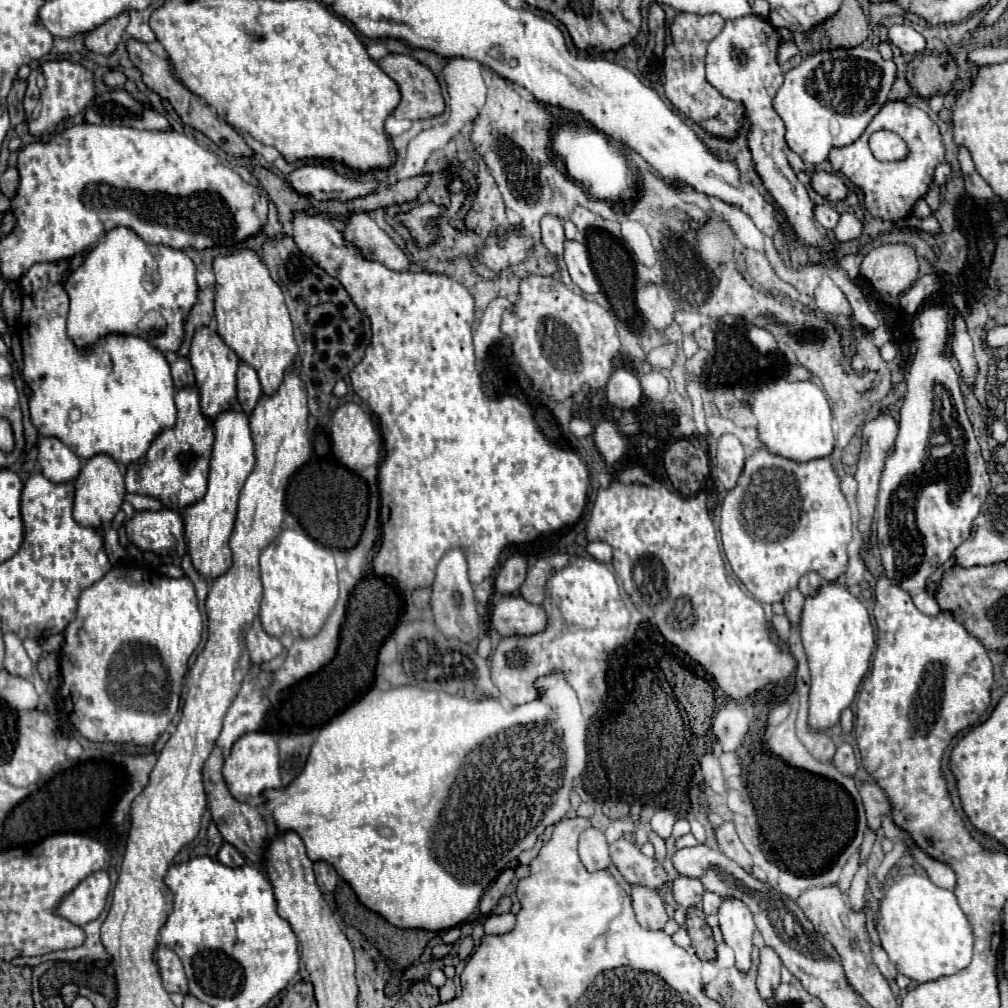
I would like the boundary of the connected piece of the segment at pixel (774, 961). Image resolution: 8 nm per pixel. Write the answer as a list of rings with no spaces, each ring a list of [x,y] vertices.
[[[763,946],[759,950],[759,968],[757,968],[757,990],[763,998],[771,998],[773,990],[779,984],[781,960],[771,946]]]

